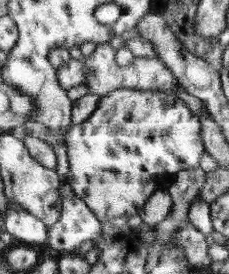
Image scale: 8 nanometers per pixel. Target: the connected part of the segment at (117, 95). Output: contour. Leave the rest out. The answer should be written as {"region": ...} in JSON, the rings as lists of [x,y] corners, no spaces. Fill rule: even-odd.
{"region":[[[119,88],[102,95],[100,106],[92,117],[83,124],[71,126],[66,136],[66,147],[70,164],[68,183],[103,224],[118,216],[140,214],[148,198],[153,195],[150,192],[158,176],[201,166],[202,155],[206,151],[203,124],[196,114],[171,96],[132,88]]]}

